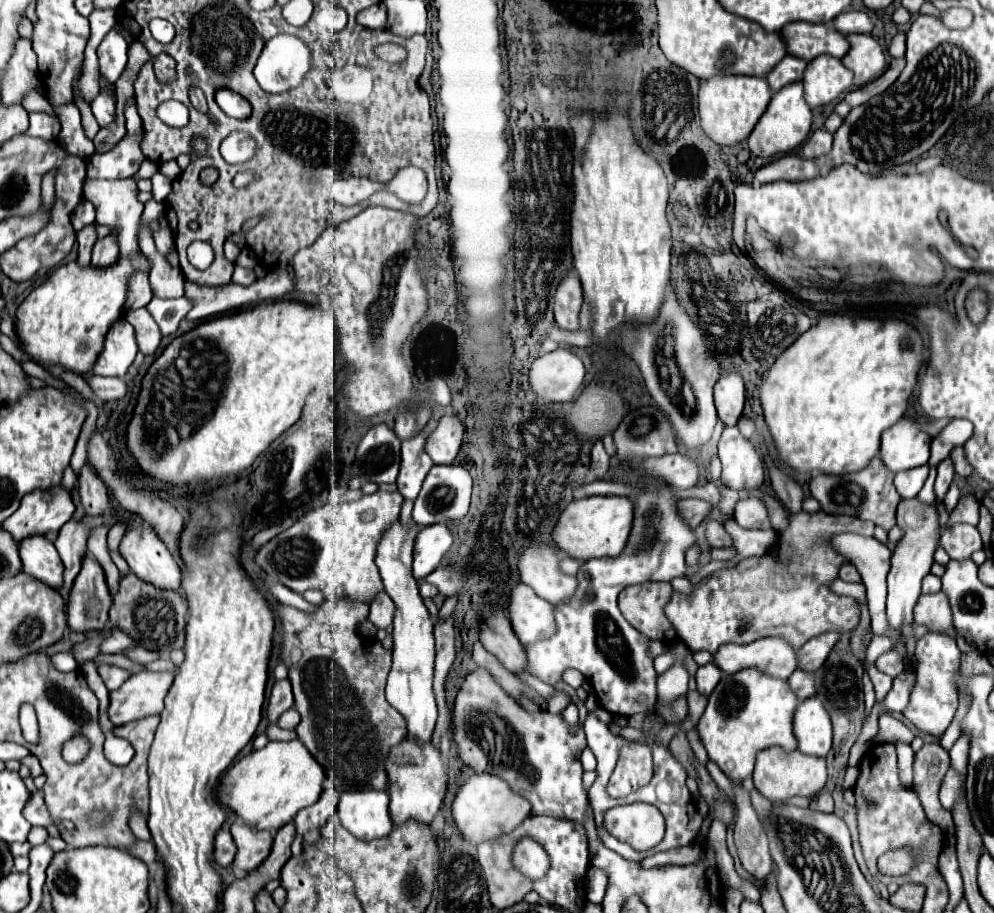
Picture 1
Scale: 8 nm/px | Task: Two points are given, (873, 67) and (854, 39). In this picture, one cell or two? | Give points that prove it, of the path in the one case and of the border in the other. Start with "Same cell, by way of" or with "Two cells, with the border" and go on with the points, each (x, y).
Same cell, by way of (859, 56)

